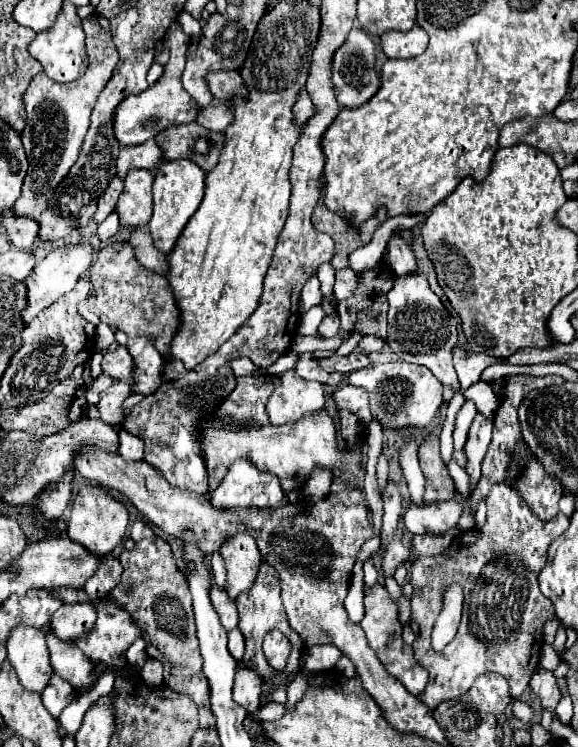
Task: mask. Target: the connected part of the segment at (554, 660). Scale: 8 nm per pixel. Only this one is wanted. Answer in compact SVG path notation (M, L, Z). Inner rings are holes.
M549 643L543 645L541 647L541 667L547 671L553 671L559 663L561 663L561 659L559 659L559 653L553 651L553 645L549 645Z

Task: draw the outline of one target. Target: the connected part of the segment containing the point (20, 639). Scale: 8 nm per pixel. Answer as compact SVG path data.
M15 627L7 639L7 653L19 683L33 693L45 691L53 675L45 633L31 627Z

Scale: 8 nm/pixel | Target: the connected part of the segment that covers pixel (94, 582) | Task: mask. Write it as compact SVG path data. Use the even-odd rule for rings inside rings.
M105 555L101 559L101 565L97 569L97 573L89 579L89 583L85 583L85 591L89 593L89 597L93 601L97 599L103 599L109 595L109 591L121 581L121 573L123 573L123 567L121 563L117 561L117 557L113 555Z

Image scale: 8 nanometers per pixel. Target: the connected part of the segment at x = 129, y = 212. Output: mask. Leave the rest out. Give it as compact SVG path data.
M131 169L125 177L125 189L117 203L117 215L123 227L143 227L151 219L151 187L153 173L147 169Z

